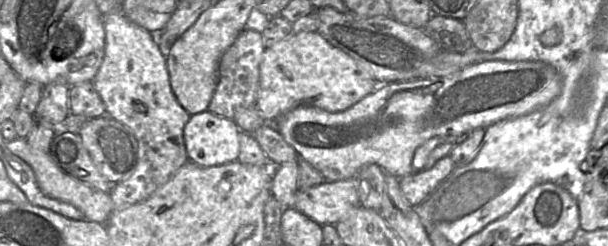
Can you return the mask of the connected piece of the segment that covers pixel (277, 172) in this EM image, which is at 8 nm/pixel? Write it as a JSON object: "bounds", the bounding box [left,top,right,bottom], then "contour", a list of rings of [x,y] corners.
{"bounds":[271,162,299,210],"contour":[[[287,162],[274,166],[271,181],[271,194],[284,210],[293,208],[298,190],[299,162]]]}

